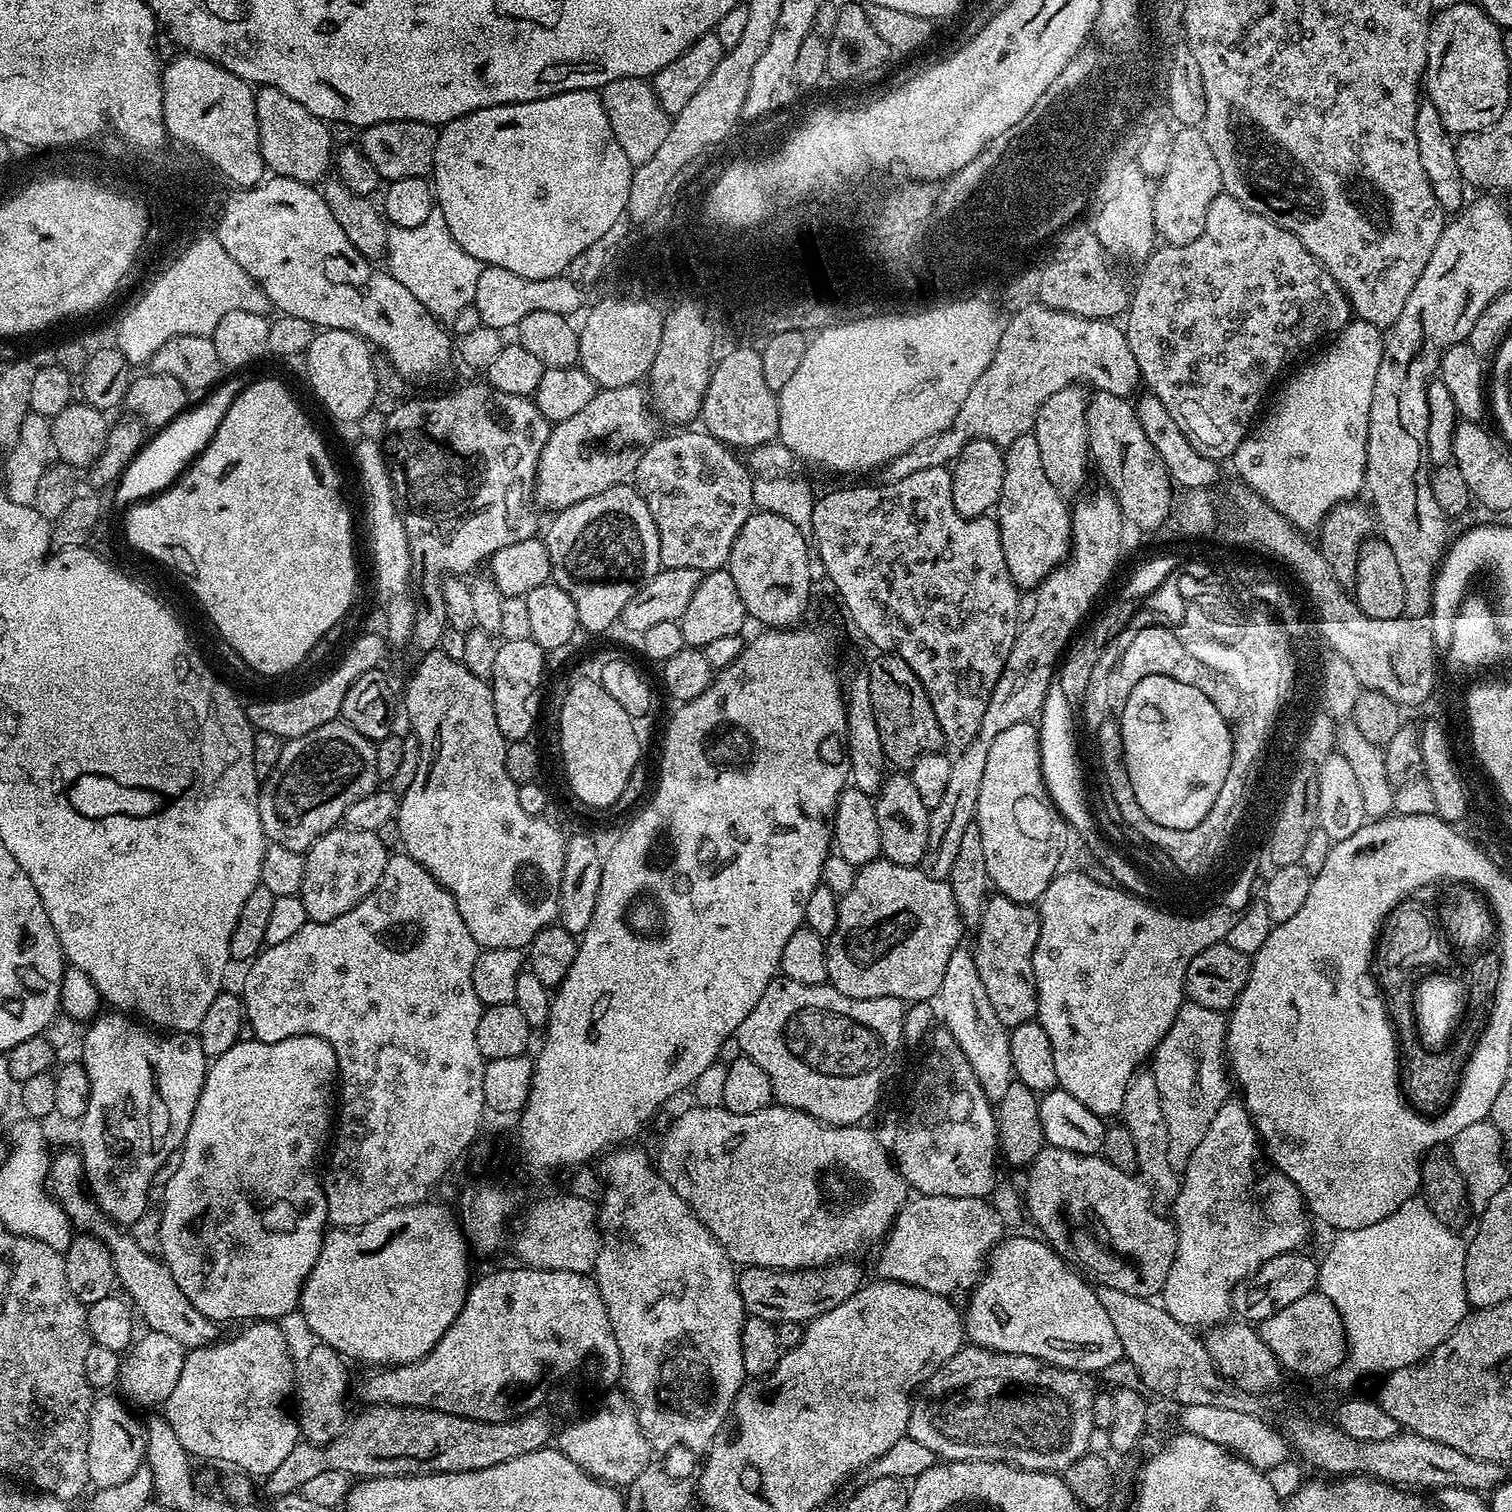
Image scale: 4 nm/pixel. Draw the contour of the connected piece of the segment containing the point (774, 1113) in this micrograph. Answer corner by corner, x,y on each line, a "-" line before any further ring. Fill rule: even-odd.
692,1106
689,1112
684,1112
676,1121
667,1125
663,1133
664,1149
660,1152
658,1171
661,1178
673,1188
690,1206
690,1210
710,1230
710,1234
723,1246
726,1254
737,1266
750,1268
822,1268
841,1258
852,1258
863,1248
871,1244
879,1245
887,1237
891,1227
896,1223
896,1216
904,1209
910,1199
910,1189
904,1175
890,1159
887,1147
880,1145
880,1140
871,1132
868,1126
853,1126
839,1128
815,1120
810,1114
802,1110
794,1110
783,1106
769,1106
758,1110
754,1114
734,1114
726,1107
701,1108

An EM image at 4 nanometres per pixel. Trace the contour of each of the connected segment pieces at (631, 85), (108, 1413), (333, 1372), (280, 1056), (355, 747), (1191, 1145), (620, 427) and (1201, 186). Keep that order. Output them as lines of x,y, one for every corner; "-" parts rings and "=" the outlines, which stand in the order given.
618,78
605,88
599,89
598,95
606,110
606,118
610,118
610,130
614,130
614,138
618,138
618,146
626,150
626,158
633,166
650,162
658,146
666,142
666,134
672,121
666,110
658,102
651,83
647,79
=
100,1394
93,1399
92,1412
88,1416
88,1478
96,1488
118,1486
118,1482
126,1482
126,1478
130,1478
130,1474
134,1474
134,1470
145,1463
143,1423
139,1419
136,1421
137,1413
123,1399
108,1395
112,1394
=
319,1342
309,1350
301,1368
299,1365
294,1390
294,1412
301,1435
307,1443
329,1444
347,1424
346,1392
350,1390
347,1366
349,1367
345,1357
328,1344
=
295,1036
269,1044
255,1038
244,1038
240,1043
230,1046
226,1054
215,1057
209,1063
188,1133
184,1135
184,1143
179,1149
180,1165
178,1170
174,1170
174,1178
170,1178
168,1183
163,1185
164,1208
159,1209
162,1238
160,1256
167,1264
170,1274
174,1274
178,1290
182,1290
182,1294
186,1294
186,1298
190,1298
190,1302
206,1318
217,1322
280,1322
283,1316
297,1311
300,1292
304,1289
306,1278
322,1250
328,1224
324,1186
321,1173
316,1173
316,1163
320,1160
320,1143
327,1136
329,1139
330,1129
334,1124
334,1089
337,1084
336,1052
317,1036
=
343,722
323,724
310,734
284,744
278,758
278,766
265,778
260,786
260,817
262,830
271,843
288,847
292,851
305,853
308,847
322,834
337,827
343,821
346,810
362,798
366,798
378,788
378,766
376,765
376,745
367,740
358,730
=
1185,1002
1174,1018
1174,1026
1166,1030
1162,1042
1151,1057
1150,1071
1157,1082
1158,1098
1161,1100
1162,1114
1165,1116
1166,1131
1169,1134
1169,1160
1174,1169
1183,1170
1186,1167
1190,1154
1194,1154
1206,1130
1210,1130
1210,1122
1214,1122
1214,1114
1218,1114
1224,1101
1229,1099
1230,1076
1226,1071
1227,1043
1228,1022
1224,1012
=
631,384
597,391
587,406
578,410
578,414
551,425
536,470
534,499
541,509
569,508
582,502
582,498
602,494
602,490
610,490
610,486
625,483
635,473
638,462
642,462
642,454
646,454
654,439
652,433
654,416
650,411
649,397
645,389
644,392
642,389
640,384
=
1183,127
1174,137
1174,154
1170,154
1170,166
1166,174
1159,177
1154,193
1154,226
1156,235
1165,245
1189,244
1202,234
1206,226
1206,213
1210,202
1222,192
1222,174
1218,170
1218,161
1214,159
1214,150
1206,142
1199,127

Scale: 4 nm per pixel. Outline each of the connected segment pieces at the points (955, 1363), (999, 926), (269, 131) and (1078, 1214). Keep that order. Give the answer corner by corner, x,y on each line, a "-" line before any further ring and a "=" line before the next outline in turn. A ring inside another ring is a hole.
965,1346
924,1381
915,1397
906,1434
944,1462
998,1460
1035,1472
1064,1474
1093,1447
1096,1392
1092,1380
1091,1375
1055,1368
1029,1356
=
996,894
985,903
975,932
974,955
978,975
999,1021
1011,1030
1036,1020
1038,994
1034,978
1034,946
1040,933
1039,911
1031,904
1019,904
=
260,86
255,89
254,95
260,149
267,171
303,184
315,185
323,181
334,164
329,125
310,114
310,110
302,106
302,102
294,102
294,98
282,94
282,90
=
1045,1146
1040,1153
1032,1159
1032,1163
1027,1165
1028,1185
1023,1185
1022,1192
1026,1197
1026,1212
1034,1223
1040,1227
1039,1235
1043,1237
1049,1248
1064,1259
1065,1264
1073,1269
1079,1270
1085,1277
1091,1278
1096,1284
1110,1286
1115,1290
1126,1291
1127,1294
1141,1296
1145,1298
1156,1298
1161,1295
1164,1289
1166,1278
1172,1269
1172,1263
1176,1257
1176,1241
1178,1233
1176,1225
1171,1219
1163,1220
1159,1216
1158,1208
1153,1203
1152,1194
1149,1191
1149,1185
1145,1183
1139,1175
1131,1176
1128,1172
1123,1172
1116,1164
1111,1164
1108,1160
1103,1160
1103,1155
1089,1154
1086,1152
1071,1152
1065,1148
1053,1148

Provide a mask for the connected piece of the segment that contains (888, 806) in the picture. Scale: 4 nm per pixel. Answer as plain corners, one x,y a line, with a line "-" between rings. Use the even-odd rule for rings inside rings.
896,770
885,775
884,784
876,793
876,813
878,814
878,835
882,837
880,855
898,866
914,868
920,865
926,854
926,842
930,838
930,809
918,794
911,775

